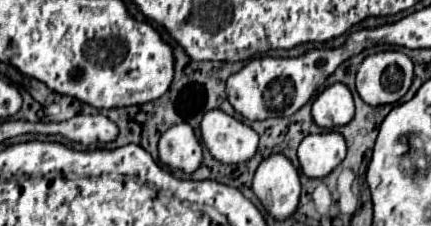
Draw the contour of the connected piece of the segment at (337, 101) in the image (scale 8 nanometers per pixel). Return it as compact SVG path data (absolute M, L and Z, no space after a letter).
M333 84L313 102L313 120L319 128L333 130L345 126L355 116L355 104L345 84Z

